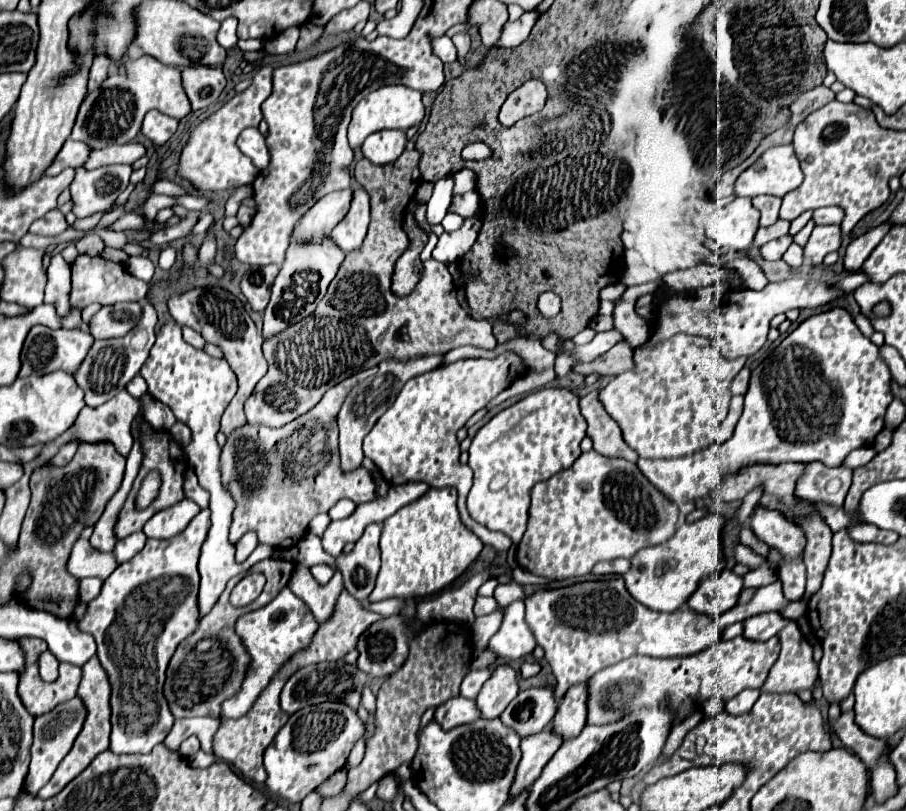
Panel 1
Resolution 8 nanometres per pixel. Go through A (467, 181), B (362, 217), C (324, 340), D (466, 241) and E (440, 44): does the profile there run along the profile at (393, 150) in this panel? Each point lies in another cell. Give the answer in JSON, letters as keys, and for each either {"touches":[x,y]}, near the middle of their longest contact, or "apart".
{"A":"apart","B":"apart","C":{"touches":[382,164]},"D":"apart","E":"apart"}

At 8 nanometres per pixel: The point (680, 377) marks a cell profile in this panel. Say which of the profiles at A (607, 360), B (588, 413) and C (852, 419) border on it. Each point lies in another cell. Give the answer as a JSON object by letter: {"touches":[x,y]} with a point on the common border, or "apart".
{"A":{"touches":[628,369]},"B":{"touches":[616,423]},"C":{"touches":[672,458]}}

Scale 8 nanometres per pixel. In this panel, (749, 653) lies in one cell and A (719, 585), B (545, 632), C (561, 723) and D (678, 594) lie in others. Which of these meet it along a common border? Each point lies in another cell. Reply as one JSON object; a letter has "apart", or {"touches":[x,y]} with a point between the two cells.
{"A":"apart","B":{"touches":[655,657]},"C":{"touches":[587,701]},"D":"apart"}

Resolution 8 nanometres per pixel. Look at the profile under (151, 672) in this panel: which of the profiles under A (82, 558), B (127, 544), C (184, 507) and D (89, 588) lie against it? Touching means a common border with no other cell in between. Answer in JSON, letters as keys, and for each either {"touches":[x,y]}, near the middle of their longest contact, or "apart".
{"A":{"touches":[112,572]},"B":{"touches":[135,555]},"C":{"touches":[177,533]},"D":{"touches":[98,594]}}

